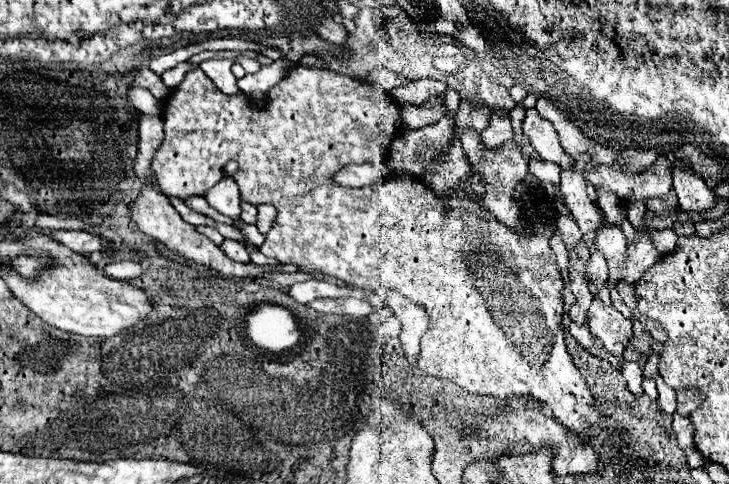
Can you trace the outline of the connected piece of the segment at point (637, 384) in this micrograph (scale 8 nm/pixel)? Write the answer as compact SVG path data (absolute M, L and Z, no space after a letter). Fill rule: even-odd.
M626 361L623 364L623 378L627 382L627 388L635 394L643 394L642 382L643 382L643 371L642 367L637 362Z

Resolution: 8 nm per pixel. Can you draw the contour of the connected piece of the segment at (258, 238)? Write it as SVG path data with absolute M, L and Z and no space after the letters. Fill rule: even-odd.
M241 224L239 228L241 228L241 232L245 234L245 238L247 238L253 246L259 248L259 246L263 244L263 238L265 238L265 236L257 232L257 226L255 226L255 224Z

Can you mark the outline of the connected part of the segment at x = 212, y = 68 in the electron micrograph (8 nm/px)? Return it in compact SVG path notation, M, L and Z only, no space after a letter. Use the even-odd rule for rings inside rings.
M205 60L201 62L201 70L205 72L205 76L225 94L237 94L237 78L233 76L233 72L229 70L233 66L233 60Z

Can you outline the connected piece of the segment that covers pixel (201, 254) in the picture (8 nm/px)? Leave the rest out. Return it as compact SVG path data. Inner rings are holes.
M141 184L141 194L137 196L137 200L133 202L131 208L131 220L137 224L137 228L147 234L149 238L157 240L161 246L165 246L167 250L171 250L177 256L183 256L187 260L193 260L197 264L209 266L217 272L221 272L225 278L239 278L239 280L253 280L259 278L263 274L263 266L257 266L253 262L249 264L239 264L229 260L219 246L215 246L211 240L207 240L203 234L199 234L191 224L183 222L183 218L177 214L177 210L171 206L169 198L165 194L161 194L161 188L155 184Z

